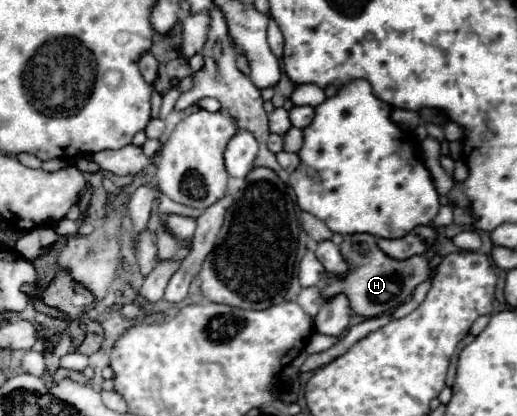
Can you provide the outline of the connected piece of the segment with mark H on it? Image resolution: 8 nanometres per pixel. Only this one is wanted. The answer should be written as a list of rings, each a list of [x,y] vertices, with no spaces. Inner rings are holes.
[[[348,235],[340,245],[340,253],[348,263],[346,277],[326,275],[326,287],[322,287],[322,299],[330,301],[332,297],[344,293],[350,301],[350,309],[362,317],[378,317],[394,311],[398,305],[406,301],[414,293],[414,289],[428,277],[428,259],[426,257],[412,257],[406,261],[398,261],[388,257],[380,247],[374,235]]]

